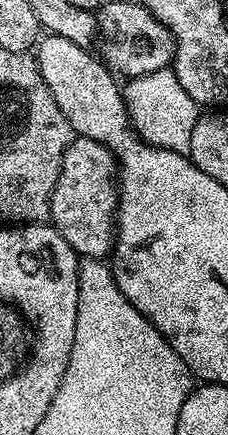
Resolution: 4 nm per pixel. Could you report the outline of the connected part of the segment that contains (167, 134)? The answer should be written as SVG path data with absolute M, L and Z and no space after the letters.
M172 68L130 78L122 86L122 97L130 124L142 140L149 145L175 151L177 154L189 154L191 134L200 117L201 109L197 101L191 99L191 95L180 86Z

